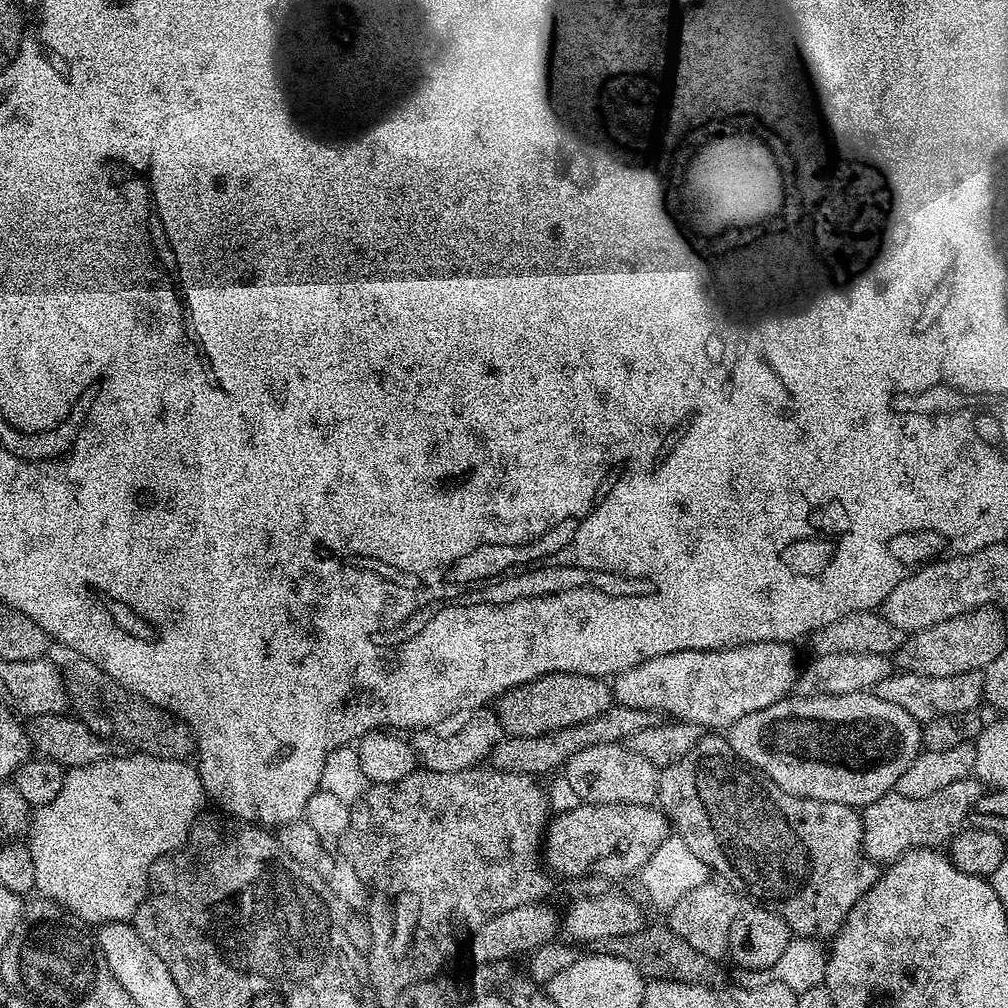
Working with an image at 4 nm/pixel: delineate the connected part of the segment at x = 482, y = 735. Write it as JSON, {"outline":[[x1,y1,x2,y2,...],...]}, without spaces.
{"outline":[[491,707,458,710,425,728,411,733,410,745,419,763,430,772,457,772,479,765,480,760,502,738,502,729]]}

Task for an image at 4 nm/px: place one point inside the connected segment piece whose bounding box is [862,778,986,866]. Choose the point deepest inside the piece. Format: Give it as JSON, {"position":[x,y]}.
{"position":[893,825]}

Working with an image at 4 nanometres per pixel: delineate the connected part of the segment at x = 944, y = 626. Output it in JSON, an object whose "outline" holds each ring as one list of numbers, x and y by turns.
{"outline":[[992,606,976,608,911,633,894,654,895,665,901,671,922,674,924,677,949,677,950,674,983,670,1006,647,1004,624,997,612]]}

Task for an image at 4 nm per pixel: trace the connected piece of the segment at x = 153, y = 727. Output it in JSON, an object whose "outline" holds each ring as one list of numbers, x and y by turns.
{"outline":[[85,663,83,665,84,672,76,672,71,677,67,677,67,690,70,693,71,707,78,713,79,719,90,722,91,728,100,733,105,740,114,740,121,745,127,746,129,749,139,750,145,756,157,756,158,758,166,758,167,760,187,761,188,755,195,753,198,748,196,733,192,727,180,719,161,708,159,704,152,704,146,698,142,698,136,692,124,687,114,678,110,678,110,674,106,674,106,670,96,667,94,664]]}

